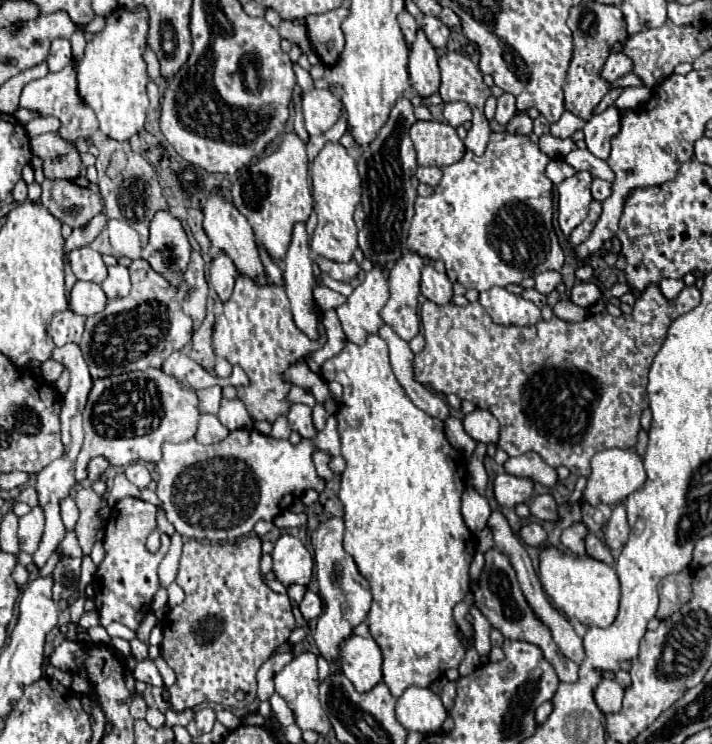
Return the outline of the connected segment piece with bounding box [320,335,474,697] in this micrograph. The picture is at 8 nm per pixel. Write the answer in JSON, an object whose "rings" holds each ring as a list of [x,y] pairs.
{"rings":[[[370,335],[362,347],[346,343],[342,353],[324,361],[320,377],[324,381],[338,381],[344,387],[336,411],[342,443],[340,455],[346,461],[338,491],[346,523],[344,549],[354,559],[360,575],[370,583],[372,607],[368,629],[382,649],[382,681],[394,697],[400,697],[412,685],[430,687],[464,659],[452,609],[468,591],[468,569],[474,557],[474,535],[460,513],[460,499],[467,485],[466,460],[448,443],[444,423],[426,415],[410,401],[392,373],[388,347],[378,335]]]}

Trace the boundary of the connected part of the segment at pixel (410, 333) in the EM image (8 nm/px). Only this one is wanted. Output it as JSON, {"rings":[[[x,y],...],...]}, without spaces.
{"rings":[[[406,251],[388,271],[390,299],[380,311],[380,317],[390,325],[404,341],[410,341],[420,331],[418,319],[418,293],[420,293],[420,271],[424,257]]]}

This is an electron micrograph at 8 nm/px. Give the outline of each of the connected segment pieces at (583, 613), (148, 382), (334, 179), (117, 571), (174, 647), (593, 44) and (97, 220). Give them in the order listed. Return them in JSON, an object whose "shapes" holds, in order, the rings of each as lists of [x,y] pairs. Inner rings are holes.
{"shapes":[[[[552,545],[540,553],[540,581],[548,597],[570,619],[578,619],[586,627],[610,627],[618,613],[620,583],[612,565],[596,561],[594,557],[568,555]]],[[[162,369],[134,371],[130,375],[96,379],[84,409],[86,439],[76,459],[76,483],[82,483],[88,473],[88,463],[102,455],[112,465],[126,467],[132,461],[158,463],[164,441],[180,443],[196,435],[200,411],[196,389],[182,387],[176,377],[162,373]],[[154,419],[158,419],[156,425]]],[[[326,143],[320,153],[312,161],[312,195],[314,195],[314,211],[318,215],[318,225],[310,241],[310,249],[326,259],[348,263],[352,259],[354,249],[358,247],[358,229],[352,219],[356,205],[360,203],[362,179],[356,169],[356,161],[348,155],[346,147],[340,143]]],[[[126,497],[114,505],[114,511],[110,513],[110,519],[104,529],[104,547],[106,557],[98,565],[98,571],[94,575],[94,603],[96,611],[100,615],[100,625],[108,627],[112,621],[118,621],[132,631],[138,629],[144,615],[150,611],[154,593],[160,587],[158,579],[158,563],[164,559],[170,547],[170,537],[160,537],[160,549],[156,553],[150,553],[146,549],[146,537],[156,529],[156,507]]],[[[256,535],[244,537],[244,539],[236,541],[236,543],[198,541],[194,539],[190,539],[190,541],[184,543],[184,553],[182,553],[182,559],[180,559],[176,583],[184,589],[186,599],[184,599],[180,605],[172,607],[172,609],[168,611],[168,615],[164,615],[164,619],[162,619],[164,639],[162,639],[162,643],[160,643],[160,647],[162,647],[162,651],[160,651],[162,659],[164,659],[164,661],[174,669],[174,673],[176,673],[176,683],[174,683],[176,689],[170,689],[170,705],[172,705],[174,711],[182,713],[184,709],[192,709],[192,707],[196,707],[196,705],[200,705],[200,703],[204,703],[204,701],[222,703],[222,705],[226,705],[226,707],[246,707],[246,705],[250,705],[250,703],[256,699],[256,685],[254,685],[254,681],[256,681],[256,671],[258,671],[258,667],[260,667],[266,659],[270,659],[270,657],[276,653],[276,649],[278,649],[282,643],[288,641],[290,633],[294,631],[296,621],[294,621],[294,615],[292,615],[292,607],[290,607],[288,595],[274,593],[274,591],[262,581],[262,575],[260,575],[260,557],[262,557],[260,537],[256,537]],[[238,689],[246,691],[246,699],[238,701],[238,699],[234,697],[234,693],[236,693]]],[[[596,1],[580,3],[570,9],[568,17],[568,27],[574,33],[574,55],[570,61],[570,69],[564,81],[564,107],[566,111],[574,113],[576,117],[588,121],[602,101],[602,97],[610,91],[610,81],[602,79],[600,71],[614,47],[614,43],[626,43],[628,33],[626,33],[626,21],[622,17],[620,7],[616,5],[602,5]]],[[[100,213],[100,215],[96,215],[86,227],[80,227],[80,229],[74,229],[72,231],[72,235],[66,239],[66,245],[64,245],[64,253],[68,255],[70,251],[74,251],[74,249],[80,249],[80,247],[86,247],[86,245],[90,245],[94,239],[96,239],[96,235],[102,231],[102,227],[106,225],[106,215],[104,213]]]]}

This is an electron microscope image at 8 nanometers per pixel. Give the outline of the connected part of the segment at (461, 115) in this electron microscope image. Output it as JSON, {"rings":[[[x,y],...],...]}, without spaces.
{"rings":[[[458,101],[458,103],[446,103],[444,105],[444,117],[446,121],[452,125],[452,127],[460,127],[464,125],[466,121],[472,119],[472,111],[466,103]]]}

